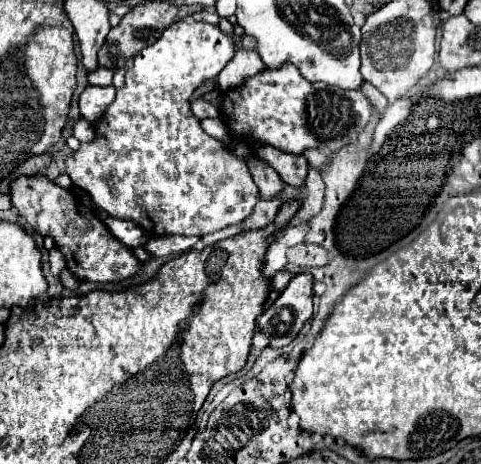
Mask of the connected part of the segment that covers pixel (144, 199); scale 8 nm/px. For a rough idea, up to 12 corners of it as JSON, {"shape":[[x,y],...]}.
{"shape":[[185,17],[131,61],[65,159],[149,237],[249,217],[247,163],[191,93],[247,33]]}

